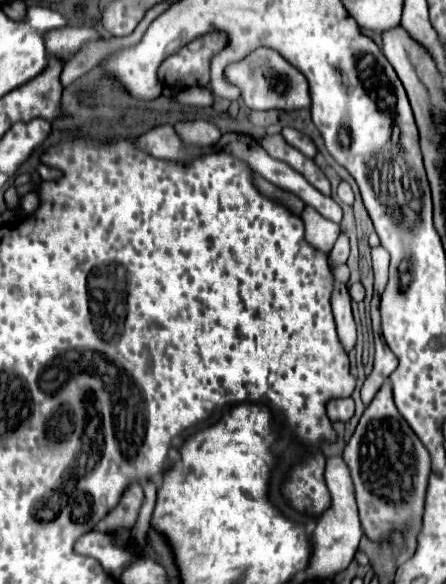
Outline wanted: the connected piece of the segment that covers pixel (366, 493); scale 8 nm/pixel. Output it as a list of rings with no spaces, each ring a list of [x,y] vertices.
[[[384,381],[372,403],[362,413],[354,435],[344,447],[342,457],[354,481],[354,493],[364,533],[376,541],[386,537],[386,533],[394,527],[410,525],[408,551],[396,559],[398,565],[404,563],[416,549],[416,535],[422,523],[424,495],[430,475],[430,455],[410,425],[398,413],[388,381]]]

